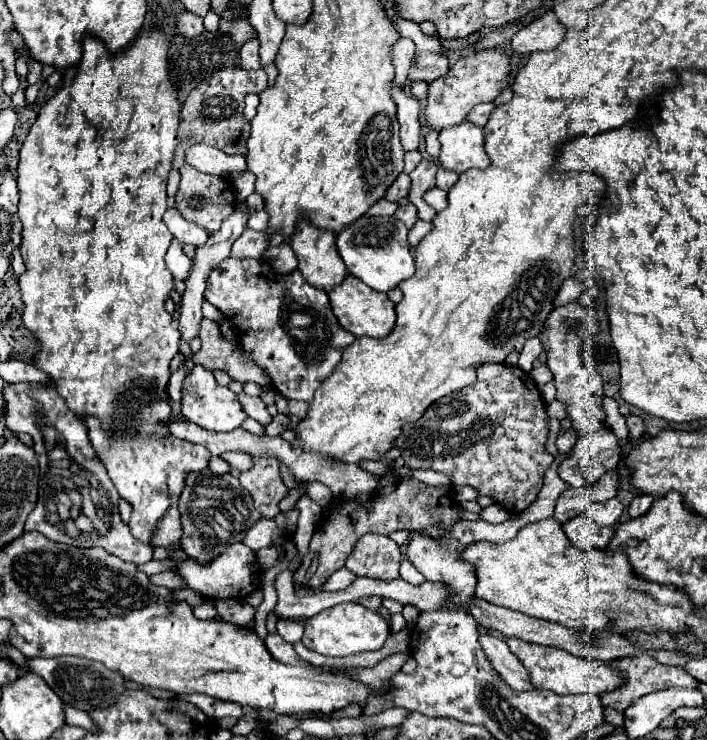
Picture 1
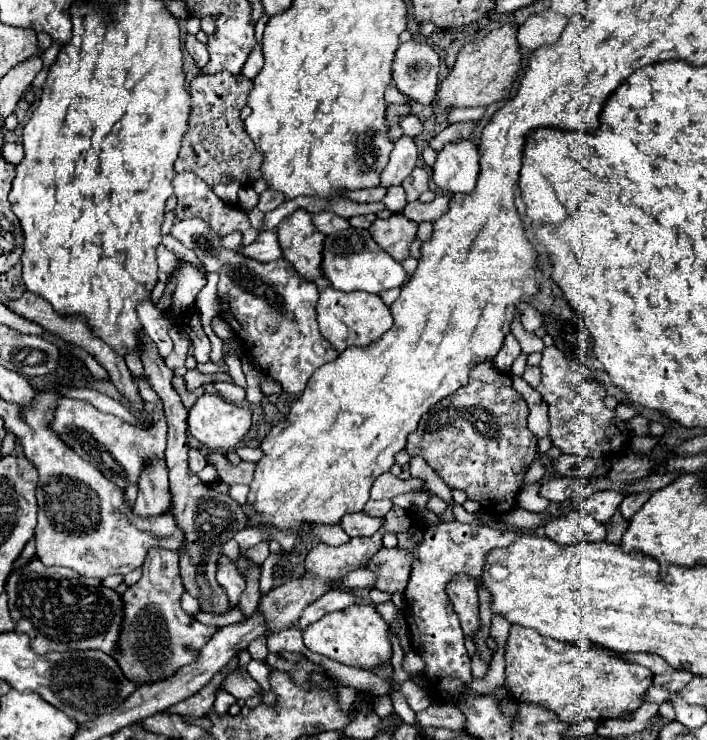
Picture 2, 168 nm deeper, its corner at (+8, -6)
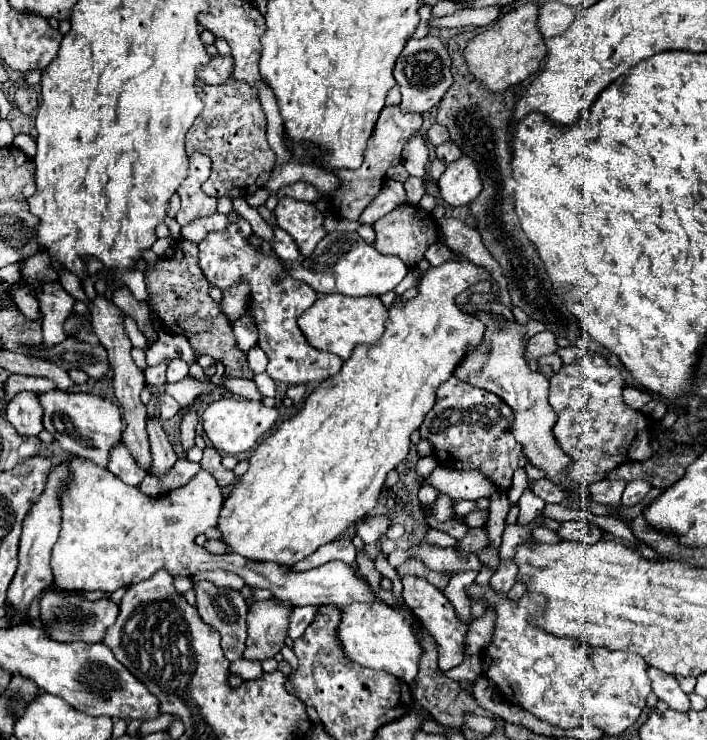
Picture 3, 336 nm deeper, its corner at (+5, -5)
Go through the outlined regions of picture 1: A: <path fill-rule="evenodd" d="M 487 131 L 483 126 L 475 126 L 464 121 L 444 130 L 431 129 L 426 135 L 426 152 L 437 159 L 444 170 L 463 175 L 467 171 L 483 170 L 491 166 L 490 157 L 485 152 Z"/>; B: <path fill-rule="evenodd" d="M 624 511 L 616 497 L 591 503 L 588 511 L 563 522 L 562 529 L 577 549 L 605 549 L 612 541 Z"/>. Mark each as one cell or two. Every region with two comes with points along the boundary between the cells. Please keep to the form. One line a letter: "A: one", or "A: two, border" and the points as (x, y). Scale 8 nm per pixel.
A: two, border (439, 131), (439, 145), (437, 158)
B: two, border (588, 511), (600, 525), (615, 526)

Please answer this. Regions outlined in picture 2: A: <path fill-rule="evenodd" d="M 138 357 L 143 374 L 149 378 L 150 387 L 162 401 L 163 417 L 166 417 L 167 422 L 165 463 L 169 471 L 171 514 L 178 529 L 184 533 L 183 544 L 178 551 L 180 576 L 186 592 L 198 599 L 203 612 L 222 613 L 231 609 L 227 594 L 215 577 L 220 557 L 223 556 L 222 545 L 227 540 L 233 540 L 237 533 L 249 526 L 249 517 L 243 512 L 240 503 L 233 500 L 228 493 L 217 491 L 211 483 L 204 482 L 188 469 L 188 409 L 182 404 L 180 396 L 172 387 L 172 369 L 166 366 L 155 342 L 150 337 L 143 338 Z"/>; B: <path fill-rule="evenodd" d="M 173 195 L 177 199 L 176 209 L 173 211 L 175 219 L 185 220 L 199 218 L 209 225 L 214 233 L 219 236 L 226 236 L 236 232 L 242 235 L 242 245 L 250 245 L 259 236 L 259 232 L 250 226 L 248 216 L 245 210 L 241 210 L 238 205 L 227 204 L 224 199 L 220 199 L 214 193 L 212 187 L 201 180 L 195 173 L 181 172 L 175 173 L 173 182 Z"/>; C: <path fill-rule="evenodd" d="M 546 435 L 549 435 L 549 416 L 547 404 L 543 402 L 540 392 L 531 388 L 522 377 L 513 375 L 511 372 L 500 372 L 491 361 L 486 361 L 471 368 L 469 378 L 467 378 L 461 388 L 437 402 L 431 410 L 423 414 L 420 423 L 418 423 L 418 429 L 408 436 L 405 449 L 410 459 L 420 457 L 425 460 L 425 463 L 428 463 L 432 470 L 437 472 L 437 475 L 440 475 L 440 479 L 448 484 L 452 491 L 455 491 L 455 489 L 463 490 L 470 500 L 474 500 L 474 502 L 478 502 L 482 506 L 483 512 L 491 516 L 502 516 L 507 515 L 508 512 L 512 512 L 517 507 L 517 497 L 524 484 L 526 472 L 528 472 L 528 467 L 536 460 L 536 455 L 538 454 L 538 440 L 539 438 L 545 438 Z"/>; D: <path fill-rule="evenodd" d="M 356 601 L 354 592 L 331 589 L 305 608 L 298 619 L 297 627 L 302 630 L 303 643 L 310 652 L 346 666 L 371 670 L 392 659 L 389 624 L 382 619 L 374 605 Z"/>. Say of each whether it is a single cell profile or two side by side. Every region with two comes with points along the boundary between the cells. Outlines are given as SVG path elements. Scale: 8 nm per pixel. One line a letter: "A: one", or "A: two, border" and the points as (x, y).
A: one
B: one
C: two, border (509, 373), (513, 387), (527, 405), (527, 427), (538, 438)
D: two, border (357, 603), (325, 613), (301, 629)

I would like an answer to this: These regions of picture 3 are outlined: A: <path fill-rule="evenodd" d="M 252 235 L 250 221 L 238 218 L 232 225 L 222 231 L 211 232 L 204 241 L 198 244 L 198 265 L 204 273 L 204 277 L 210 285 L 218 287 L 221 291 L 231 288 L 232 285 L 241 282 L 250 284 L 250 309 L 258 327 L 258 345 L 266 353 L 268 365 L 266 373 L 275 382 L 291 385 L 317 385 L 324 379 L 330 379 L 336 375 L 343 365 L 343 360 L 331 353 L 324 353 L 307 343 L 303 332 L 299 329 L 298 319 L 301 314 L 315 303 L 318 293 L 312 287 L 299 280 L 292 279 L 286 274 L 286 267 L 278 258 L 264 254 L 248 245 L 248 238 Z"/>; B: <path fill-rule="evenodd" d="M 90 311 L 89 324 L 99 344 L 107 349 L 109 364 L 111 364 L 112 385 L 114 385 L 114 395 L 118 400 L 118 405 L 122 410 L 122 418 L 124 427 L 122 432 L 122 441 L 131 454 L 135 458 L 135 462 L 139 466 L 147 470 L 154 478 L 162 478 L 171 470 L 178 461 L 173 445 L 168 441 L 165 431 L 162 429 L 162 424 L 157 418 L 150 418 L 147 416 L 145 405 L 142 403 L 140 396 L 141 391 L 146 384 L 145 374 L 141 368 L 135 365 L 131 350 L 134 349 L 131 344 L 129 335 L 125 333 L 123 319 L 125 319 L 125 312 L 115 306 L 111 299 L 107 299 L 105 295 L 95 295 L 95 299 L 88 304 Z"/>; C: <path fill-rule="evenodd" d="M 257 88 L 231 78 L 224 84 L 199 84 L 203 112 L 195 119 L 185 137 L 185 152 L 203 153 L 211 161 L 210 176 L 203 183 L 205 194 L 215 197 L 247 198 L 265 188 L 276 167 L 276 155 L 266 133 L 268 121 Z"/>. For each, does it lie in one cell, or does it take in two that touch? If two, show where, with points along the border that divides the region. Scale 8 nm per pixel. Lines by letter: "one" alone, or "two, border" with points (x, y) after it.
A: one
B: two, border (149, 417), (145, 422), (151, 458), (149, 472)
C: one

